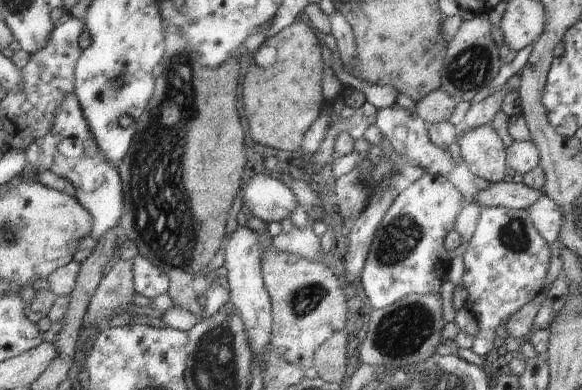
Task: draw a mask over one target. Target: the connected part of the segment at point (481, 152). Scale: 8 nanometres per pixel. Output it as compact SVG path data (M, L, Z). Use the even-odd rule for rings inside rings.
M489 124L459 131L456 142L461 160L473 176L491 183L502 181L507 170L503 145Z

